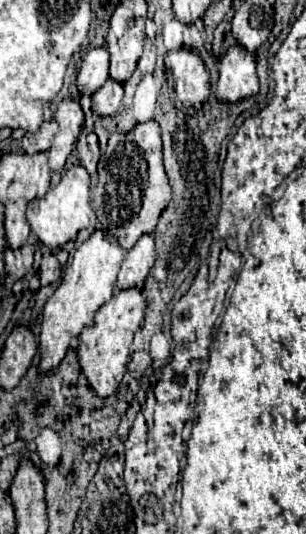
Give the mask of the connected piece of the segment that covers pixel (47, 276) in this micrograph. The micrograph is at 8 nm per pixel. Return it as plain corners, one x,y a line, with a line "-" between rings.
45,252
43,260
41,260
41,268
39,268
41,286
57,282
61,278
61,272
63,272
63,266
59,264
59,260
51,252

